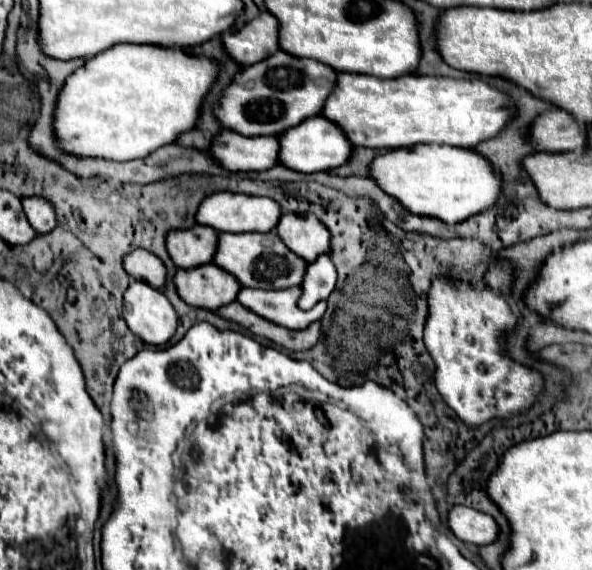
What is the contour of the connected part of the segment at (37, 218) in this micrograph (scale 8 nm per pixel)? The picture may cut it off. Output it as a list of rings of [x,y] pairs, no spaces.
[[[27,196],[23,198],[23,210],[31,222],[31,226],[37,230],[37,234],[51,232],[57,226],[57,214],[51,200],[43,196]]]

